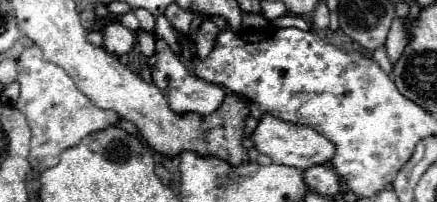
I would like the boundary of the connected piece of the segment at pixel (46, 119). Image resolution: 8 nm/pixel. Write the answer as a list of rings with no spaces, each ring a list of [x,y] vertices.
[[[31,45],[23,49],[17,59],[17,81],[21,83],[21,95],[17,107],[25,113],[31,127],[31,153],[29,163],[35,171],[45,171],[59,163],[61,151],[75,147],[85,135],[117,125],[119,115],[115,111],[103,111],[95,107],[73,83],[73,79],[57,65],[41,57],[39,47]]]

